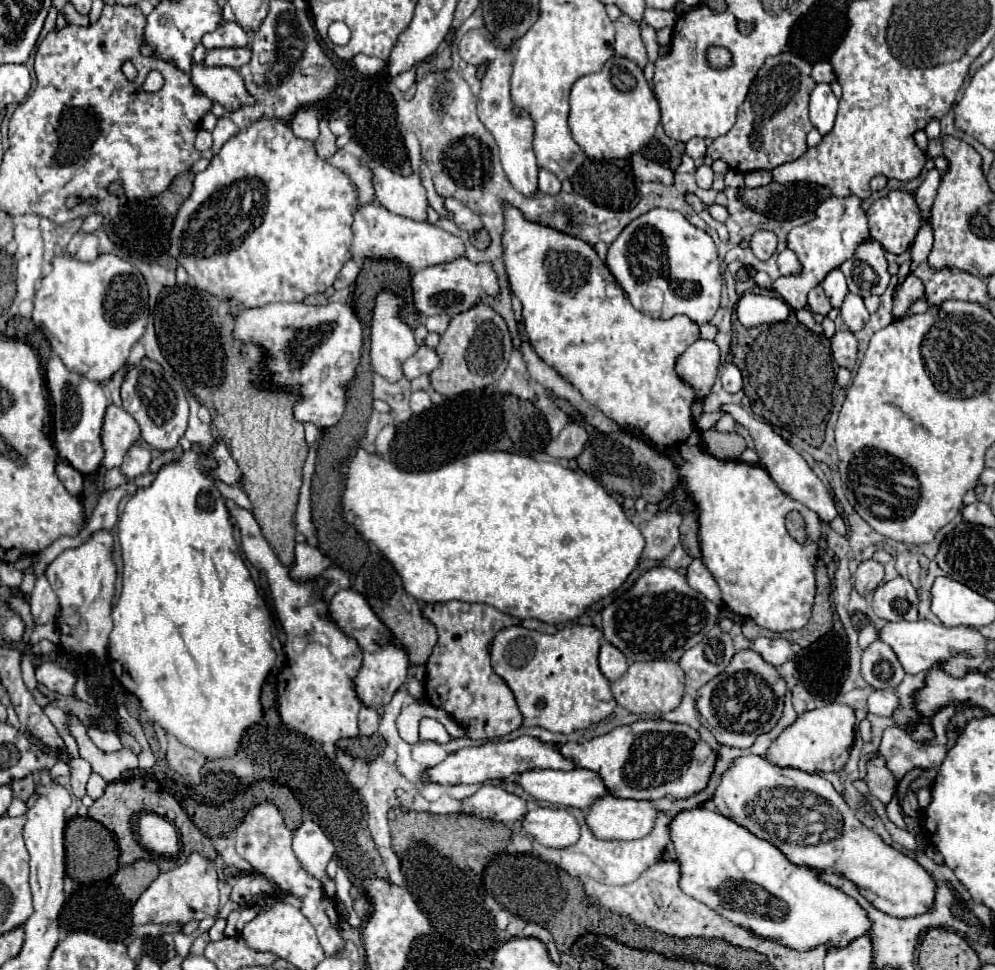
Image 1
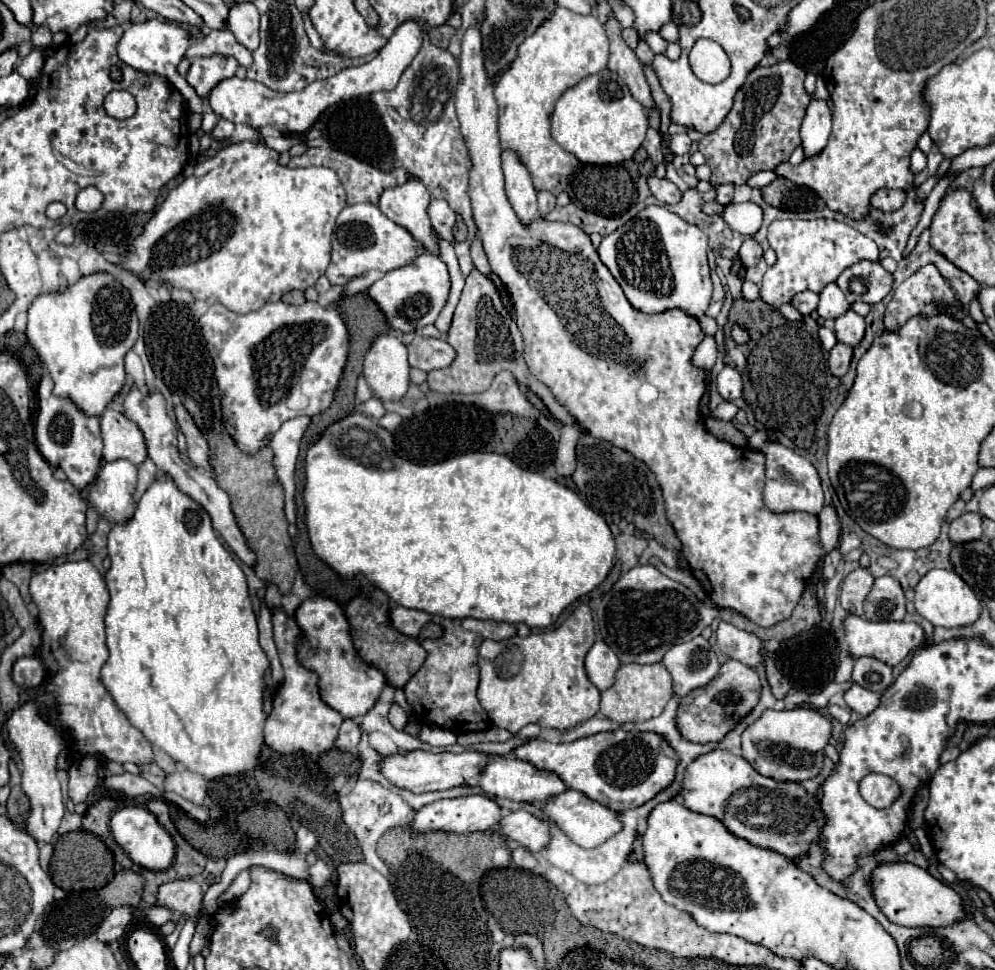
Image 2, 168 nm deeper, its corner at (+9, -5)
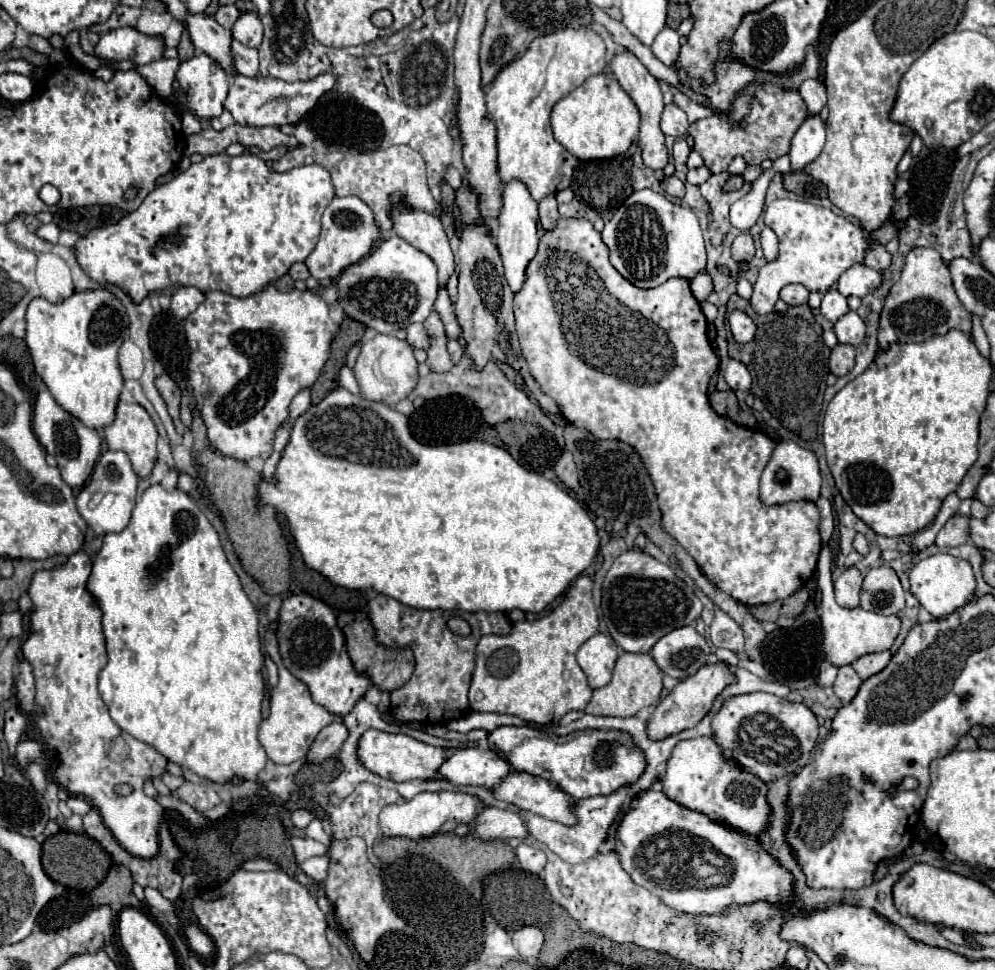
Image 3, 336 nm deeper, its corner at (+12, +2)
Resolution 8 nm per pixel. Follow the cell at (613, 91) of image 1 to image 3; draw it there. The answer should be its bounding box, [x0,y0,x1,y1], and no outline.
[552,74,640,160]

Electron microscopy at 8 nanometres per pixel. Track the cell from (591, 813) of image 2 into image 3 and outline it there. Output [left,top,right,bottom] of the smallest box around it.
[490,770,576,824]

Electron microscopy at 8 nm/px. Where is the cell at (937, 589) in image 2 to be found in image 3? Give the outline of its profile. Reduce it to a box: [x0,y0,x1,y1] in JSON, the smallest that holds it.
[910,552,976,618]

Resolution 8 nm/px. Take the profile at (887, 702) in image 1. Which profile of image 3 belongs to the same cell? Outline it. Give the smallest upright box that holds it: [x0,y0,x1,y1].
[834,666,862,704]

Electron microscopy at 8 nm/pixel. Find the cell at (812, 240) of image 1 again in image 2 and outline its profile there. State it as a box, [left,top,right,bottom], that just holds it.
[761,219,879,307]

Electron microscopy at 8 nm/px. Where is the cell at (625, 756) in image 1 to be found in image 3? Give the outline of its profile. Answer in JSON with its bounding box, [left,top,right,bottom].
[488,726,644,800]

